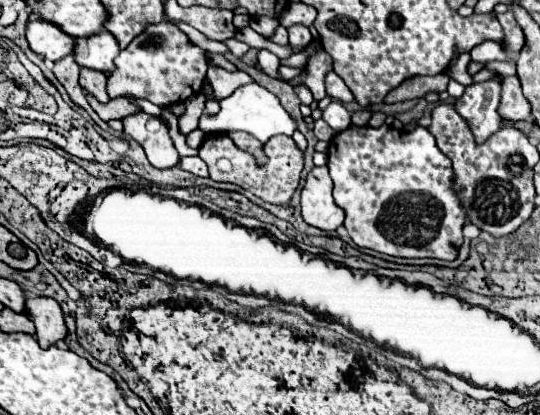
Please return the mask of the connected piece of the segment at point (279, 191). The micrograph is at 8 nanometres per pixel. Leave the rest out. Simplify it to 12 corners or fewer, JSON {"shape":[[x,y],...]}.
{"shape":[[210,135],[200,159],[210,179],[286,205],[302,151],[286,135],[264,143],[258,167],[226,135]]}

